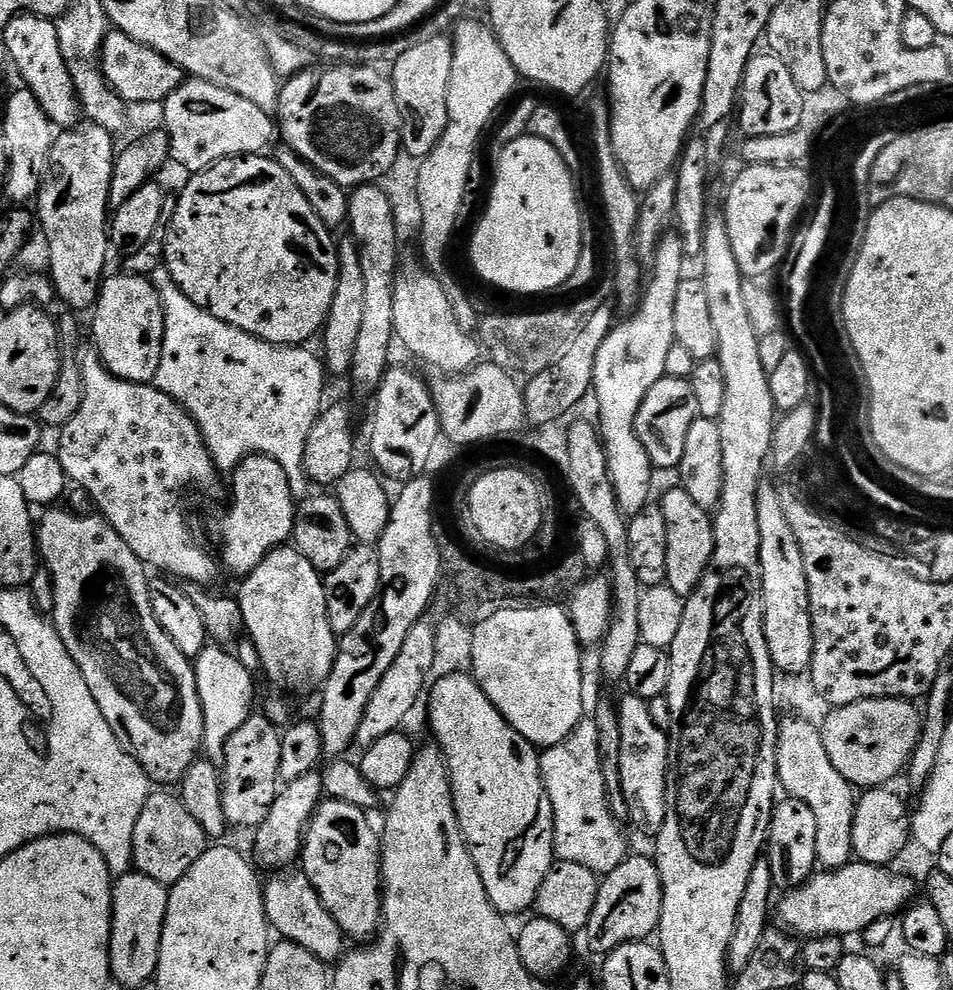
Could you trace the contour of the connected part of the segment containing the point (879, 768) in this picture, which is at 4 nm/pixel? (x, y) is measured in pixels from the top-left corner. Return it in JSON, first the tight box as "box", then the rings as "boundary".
{"box":[820,698,922,790],"boundary":[[[878,698],[832,708],[822,723],[820,737],[834,770],[860,790],[891,785],[891,780],[907,769],[908,759],[918,746],[922,712],[916,706],[911,700]]]}

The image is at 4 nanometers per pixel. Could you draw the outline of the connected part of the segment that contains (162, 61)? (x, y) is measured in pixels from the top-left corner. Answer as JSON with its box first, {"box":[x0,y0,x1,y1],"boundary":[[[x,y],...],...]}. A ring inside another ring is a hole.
{"box":[100,30,186,105],"boundary":[[[115,30],[109,31],[102,42],[100,68],[109,86],[129,105],[159,105],[186,78],[186,73],[177,64],[170,62],[150,46],[134,42],[134,38]]]}

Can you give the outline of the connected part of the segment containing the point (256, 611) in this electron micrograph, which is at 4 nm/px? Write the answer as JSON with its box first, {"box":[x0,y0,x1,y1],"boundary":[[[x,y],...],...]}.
{"box":[238,546,338,692],"boundary":[[[281,546],[266,557],[250,575],[243,577],[238,593],[244,632],[256,648],[264,676],[284,692],[304,692],[307,688],[319,689],[330,674],[336,657],[338,637],[333,632],[326,614],[324,576],[294,546]]]}

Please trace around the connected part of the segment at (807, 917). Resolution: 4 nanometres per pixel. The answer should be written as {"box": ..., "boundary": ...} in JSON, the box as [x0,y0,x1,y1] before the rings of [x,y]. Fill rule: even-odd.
{"box":[779,862,915,938],"boundary":[[[849,862],[845,868],[817,871],[802,887],[787,893],[780,904],[779,923],[800,938],[855,937],[871,923],[903,913],[913,903],[915,886],[911,879],[893,875],[879,864]]]}

